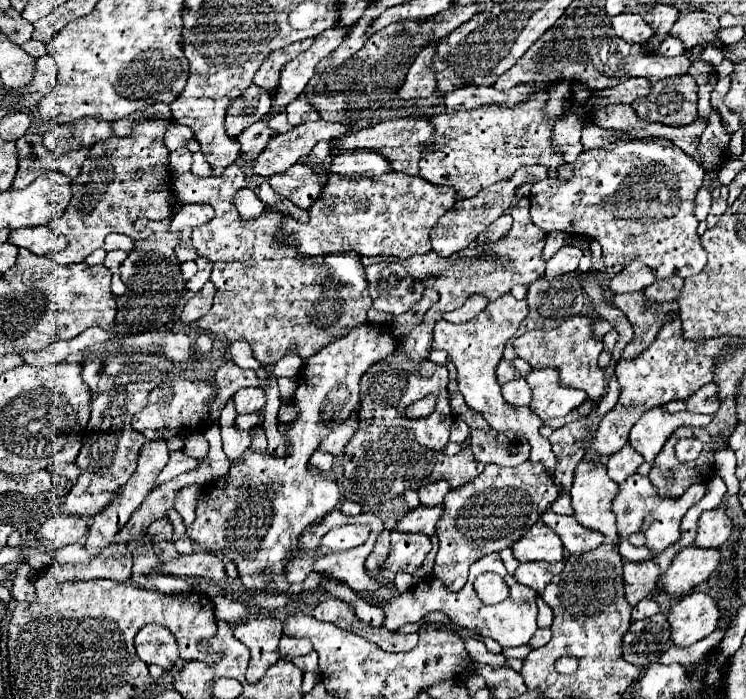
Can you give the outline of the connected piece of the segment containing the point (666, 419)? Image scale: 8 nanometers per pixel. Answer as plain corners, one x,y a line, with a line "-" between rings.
651,408
631,428
629,444
645,460
651,462
661,452
665,440
679,426
707,426
711,422
711,418
713,416
705,416
705,414
691,414
691,412
669,414
669,412
663,412
661,408

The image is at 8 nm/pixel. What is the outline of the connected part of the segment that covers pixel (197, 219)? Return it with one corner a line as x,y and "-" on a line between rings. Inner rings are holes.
185,204
181,206
181,210
171,218
169,222
169,232
177,232
185,226
201,226
205,224
207,220
211,220
213,216
213,208
207,206
207,204

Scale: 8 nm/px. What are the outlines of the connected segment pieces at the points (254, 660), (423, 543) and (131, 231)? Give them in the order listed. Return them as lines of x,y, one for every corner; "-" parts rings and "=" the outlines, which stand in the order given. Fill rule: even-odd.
259,618
259,620
245,620
235,626
235,638
243,642
251,650
251,660
247,668
247,680
259,680
265,670
277,662
279,652
277,644
281,638
281,622
273,618
=
391,532
391,550
383,564
389,572
407,570
409,574
417,572
431,550
431,542
427,534
411,534
411,532
=
143,120
135,126
131,136
119,138
119,136
111,136
107,140
101,140
99,144
91,146
91,152
81,168
81,174
73,180
73,198
69,202
69,206
65,208
65,212
55,218
49,226
57,232
69,238
69,246
57,254
51,254
51,258
57,264
73,264
73,262
83,262
91,252
95,252
97,248
103,246
103,240
107,234
111,232
119,232
119,234
127,234
133,240
143,240
149,238
153,234
151,228
145,230
135,230
133,222
137,218
147,218
147,220
163,220
167,216
173,214
173,200
175,200
175,192
173,192
173,172
169,166
169,150
163,142
167,130
167,122
165,120

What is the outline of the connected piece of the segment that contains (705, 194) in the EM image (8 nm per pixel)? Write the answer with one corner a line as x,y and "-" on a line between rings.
701,188
695,196
695,218
705,220
709,214
709,206
711,206
711,192

